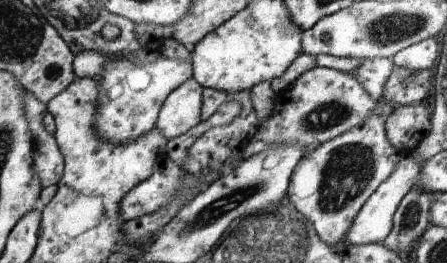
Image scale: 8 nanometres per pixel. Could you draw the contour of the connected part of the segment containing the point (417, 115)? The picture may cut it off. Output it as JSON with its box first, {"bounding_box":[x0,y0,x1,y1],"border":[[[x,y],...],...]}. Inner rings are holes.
{"bounding_box":[386,101,430,152],"border":[[[427,101],[395,106],[386,121],[387,140],[401,152],[412,149],[430,131],[429,112]]]}

